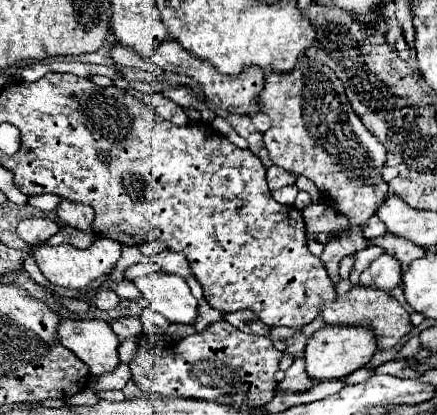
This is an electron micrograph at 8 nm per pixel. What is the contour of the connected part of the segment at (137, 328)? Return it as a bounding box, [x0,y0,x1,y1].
[109,316,141,340]

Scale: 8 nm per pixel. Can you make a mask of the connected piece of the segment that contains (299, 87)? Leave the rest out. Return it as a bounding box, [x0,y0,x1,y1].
[259,56,389,284]

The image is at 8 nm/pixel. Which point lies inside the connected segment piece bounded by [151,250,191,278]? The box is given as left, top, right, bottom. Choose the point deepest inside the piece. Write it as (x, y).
(173, 262)

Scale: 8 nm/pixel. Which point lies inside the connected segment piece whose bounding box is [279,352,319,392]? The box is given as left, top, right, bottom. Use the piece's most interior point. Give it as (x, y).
(296, 378)

